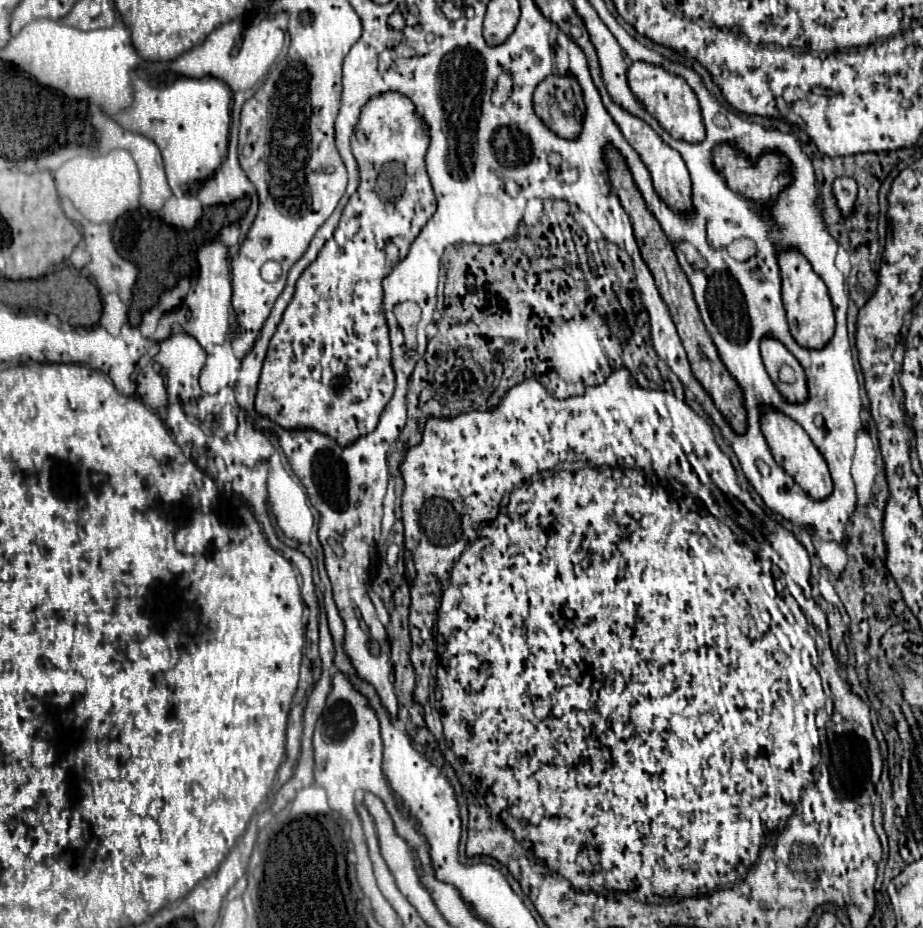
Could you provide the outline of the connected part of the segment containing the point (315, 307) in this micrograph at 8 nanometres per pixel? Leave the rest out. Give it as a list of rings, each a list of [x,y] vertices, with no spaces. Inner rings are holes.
[[[390,90],[372,96],[364,104],[352,136],[352,152],[360,168],[360,186],[344,208],[334,240],[324,244],[318,258],[298,278],[294,298],[270,340],[258,382],[256,410],[282,428],[312,428],[346,446],[376,428],[380,412],[392,398],[394,372],[390,366],[388,328],[382,314],[382,278],[390,270],[384,250],[388,242],[394,242],[402,260],[422,226],[436,212],[436,198],[424,162],[428,146],[428,126],[408,96]]]

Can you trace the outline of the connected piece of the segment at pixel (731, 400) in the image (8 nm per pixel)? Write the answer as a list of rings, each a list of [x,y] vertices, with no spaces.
[[[606,148],[604,150],[604,156],[606,156],[606,162],[608,162],[606,168],[608,168],[608,180],[610,180],[612,192],[620,198],[622,208],[630,216],[630,222],[632,222],[634,236],[638,240],[642,258],[648,264],[652,276],[656,280],[656,286],[660,290],[662,300],[670,308],[670,316],[672,316],[672,320],[676,324],[676,330],[678,330],[678,336],[682,340],[682,346],[688,352],[688,360],[692,364],[692,372],[698,378],[698,382],[704,386],[704,390],[712,396],[716,408],[728,418],[728,422],[732,424],[732,428],[742,434],[746,430],[746,412],[742,408],[740,390],[736,386],[736,380],[728,374],[728,370],[724,368],[722,360],[718,358],[716,346],[714,346],[710,334],[706,332],[706,326],[704,326],[704,322],[700,318],[700,312],[698,312],[698,306],[696,306],[696,300],[694,300],[694,294],[692,294],[692,288],[690,288],[690,282],[688,282],[686,274],[682,272],[682,268],[678,264],[674,246],[668,240],[668,236],[662,232],[658,220],[654,220],[654,214],[646,208],[646,202],[642,200],[642,194],[638,192],[638,188],[634,184],[632,172],[630,172],[628,164],[624,162],[624,156],[616,148]]]

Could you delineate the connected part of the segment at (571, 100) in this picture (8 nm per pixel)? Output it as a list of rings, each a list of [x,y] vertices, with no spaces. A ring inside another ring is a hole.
[[[568,74],[544,78],[534,92],[534,108],[542,122],[562,138],[576,138],[582,128],[584,100],[578,80]]]

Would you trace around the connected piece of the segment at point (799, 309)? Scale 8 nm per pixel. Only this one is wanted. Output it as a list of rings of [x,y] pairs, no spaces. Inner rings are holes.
[[[798,248],[780,250],[778,266],[782,276],[782,302],[786,308],[790,334],[804,348],[822,348],[834,334],[834,308],[826,284]]]

